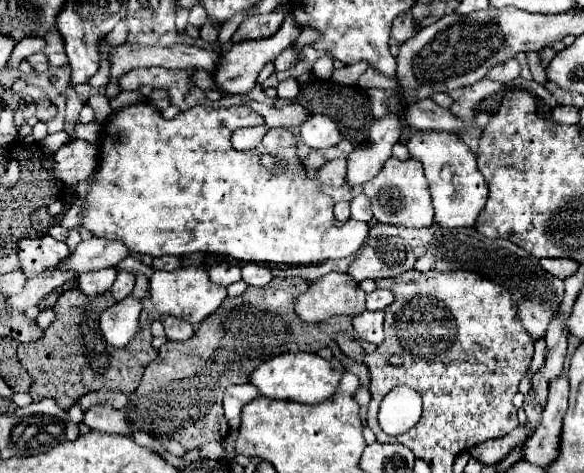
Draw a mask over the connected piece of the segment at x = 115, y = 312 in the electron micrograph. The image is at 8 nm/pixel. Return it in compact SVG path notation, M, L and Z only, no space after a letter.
M131 295L105 309L99 319L99 327L105 335L105 341L113 347L129 345L129 339L133 339L133 333L137 333L139 315L141 301L133 299Z

